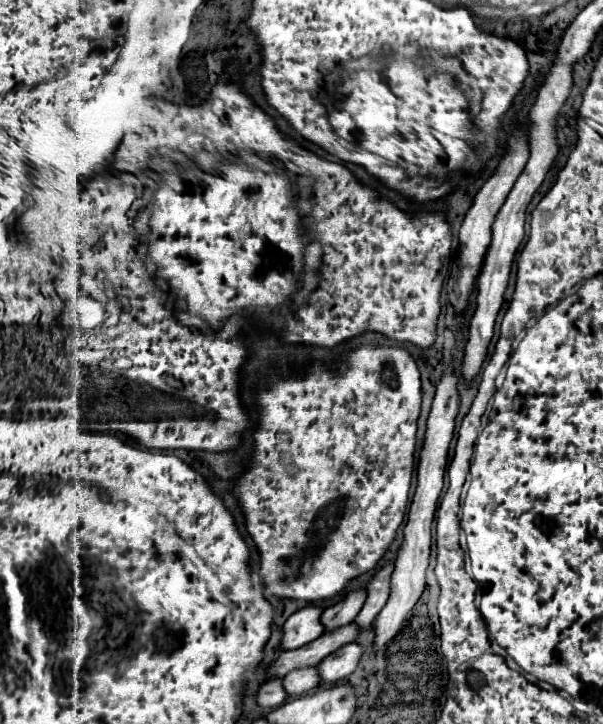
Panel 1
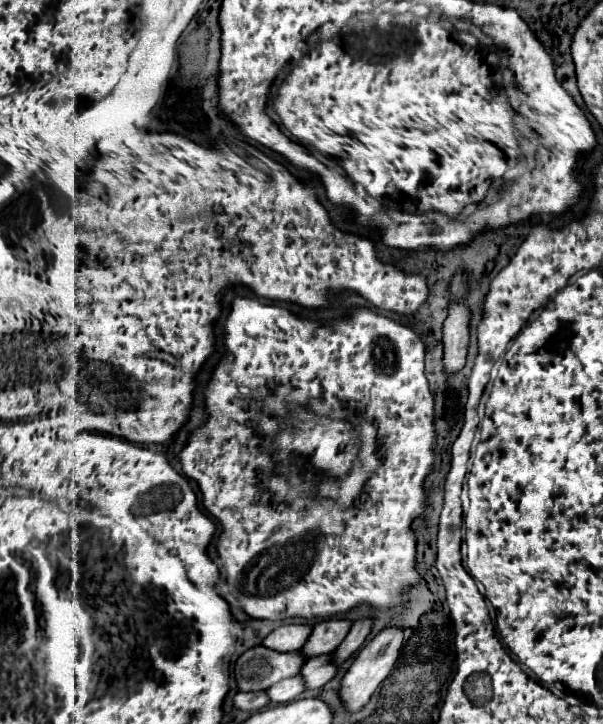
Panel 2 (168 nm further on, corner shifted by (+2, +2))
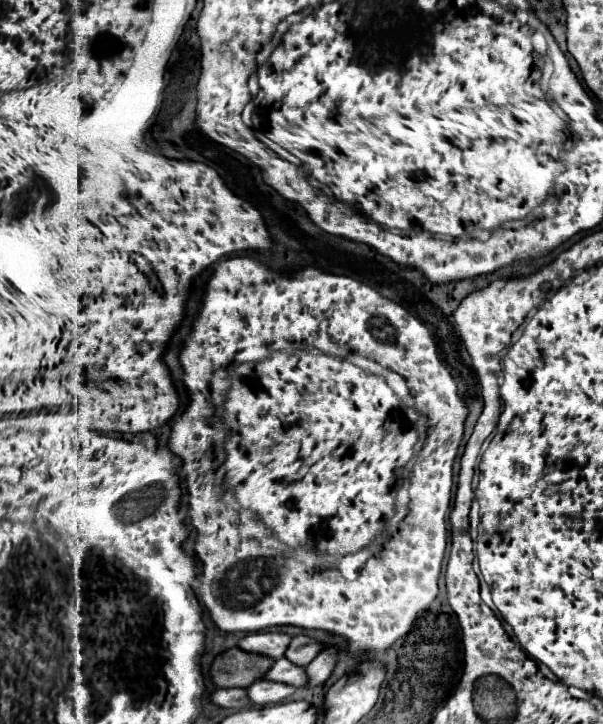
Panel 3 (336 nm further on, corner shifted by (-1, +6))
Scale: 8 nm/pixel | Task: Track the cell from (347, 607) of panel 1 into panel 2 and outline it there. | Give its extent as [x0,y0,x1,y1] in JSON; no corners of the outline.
[299,619,351,659]

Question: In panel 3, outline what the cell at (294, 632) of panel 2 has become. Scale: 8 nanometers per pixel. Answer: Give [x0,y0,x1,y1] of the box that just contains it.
[238,631,292,659]

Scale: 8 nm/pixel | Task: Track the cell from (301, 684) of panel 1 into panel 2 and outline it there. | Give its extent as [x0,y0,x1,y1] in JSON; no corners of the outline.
[267,675,303,703]

